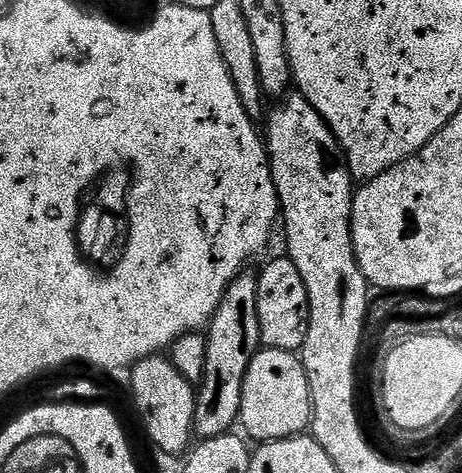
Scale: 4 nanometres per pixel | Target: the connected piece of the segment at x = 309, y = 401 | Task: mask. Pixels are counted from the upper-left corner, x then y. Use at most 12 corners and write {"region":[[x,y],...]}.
{"region":[[262,347],[243,378],[239,424],[256,442],[310,427],[300,355]]}

